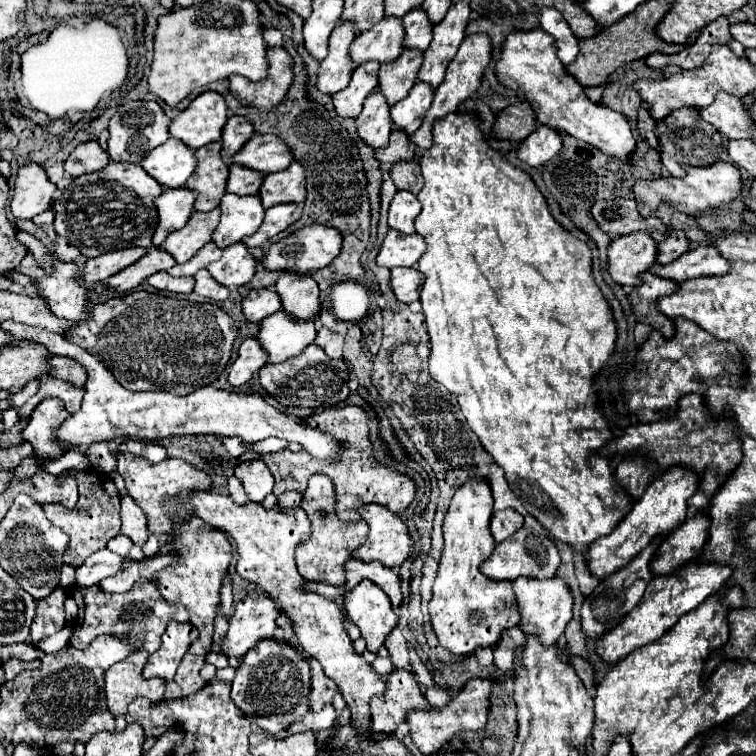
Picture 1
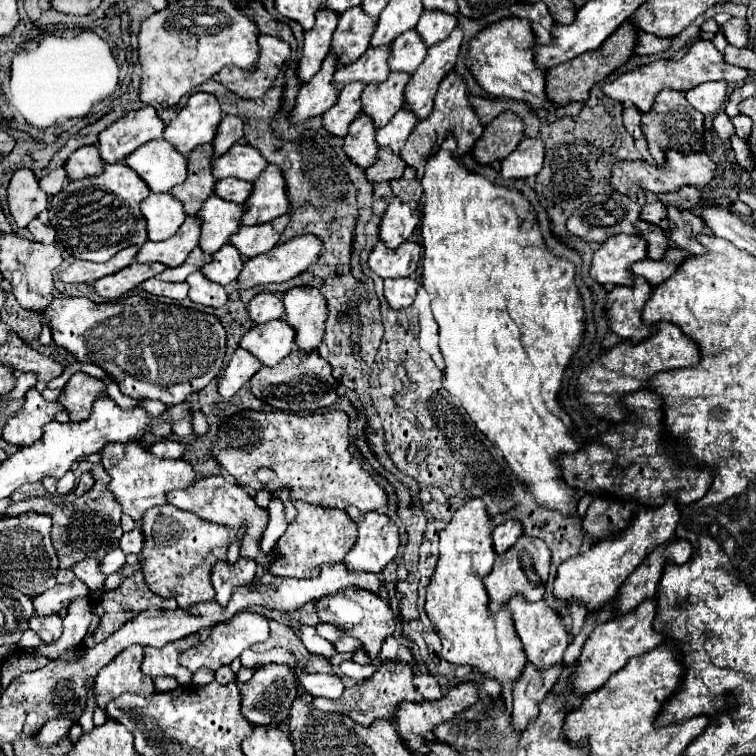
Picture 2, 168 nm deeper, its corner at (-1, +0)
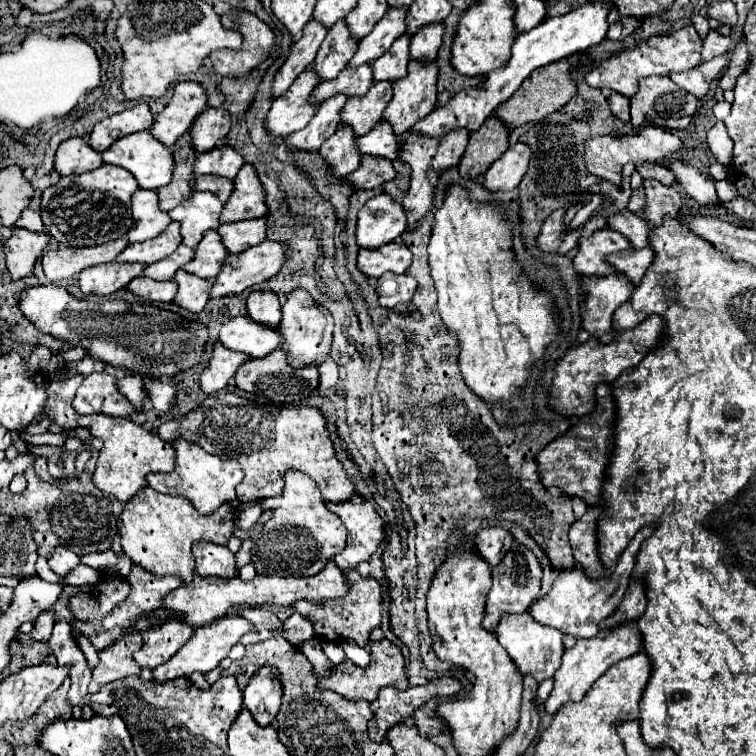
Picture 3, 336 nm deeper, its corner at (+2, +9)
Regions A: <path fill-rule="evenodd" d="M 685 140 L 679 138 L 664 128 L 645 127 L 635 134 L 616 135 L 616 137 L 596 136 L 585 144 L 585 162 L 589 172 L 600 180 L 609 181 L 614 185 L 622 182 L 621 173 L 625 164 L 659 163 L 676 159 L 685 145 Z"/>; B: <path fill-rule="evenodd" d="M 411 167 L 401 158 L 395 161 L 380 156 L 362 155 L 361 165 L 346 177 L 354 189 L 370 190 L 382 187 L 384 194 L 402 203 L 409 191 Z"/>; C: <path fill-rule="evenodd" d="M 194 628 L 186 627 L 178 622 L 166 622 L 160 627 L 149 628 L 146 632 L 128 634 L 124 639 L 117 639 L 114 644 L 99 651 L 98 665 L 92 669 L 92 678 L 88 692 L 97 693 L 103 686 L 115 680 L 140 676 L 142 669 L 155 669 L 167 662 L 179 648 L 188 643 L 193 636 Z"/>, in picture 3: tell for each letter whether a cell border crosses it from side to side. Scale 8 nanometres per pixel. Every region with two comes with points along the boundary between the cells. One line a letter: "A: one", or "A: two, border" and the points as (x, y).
A: one
B: two, border (393, 161), (392, 166), (395, 174), (391, 179), (385, 181), (382, 186)
C: two, border (141, 633), (142, 644), (133, 654), (133, 658), (142, 668)

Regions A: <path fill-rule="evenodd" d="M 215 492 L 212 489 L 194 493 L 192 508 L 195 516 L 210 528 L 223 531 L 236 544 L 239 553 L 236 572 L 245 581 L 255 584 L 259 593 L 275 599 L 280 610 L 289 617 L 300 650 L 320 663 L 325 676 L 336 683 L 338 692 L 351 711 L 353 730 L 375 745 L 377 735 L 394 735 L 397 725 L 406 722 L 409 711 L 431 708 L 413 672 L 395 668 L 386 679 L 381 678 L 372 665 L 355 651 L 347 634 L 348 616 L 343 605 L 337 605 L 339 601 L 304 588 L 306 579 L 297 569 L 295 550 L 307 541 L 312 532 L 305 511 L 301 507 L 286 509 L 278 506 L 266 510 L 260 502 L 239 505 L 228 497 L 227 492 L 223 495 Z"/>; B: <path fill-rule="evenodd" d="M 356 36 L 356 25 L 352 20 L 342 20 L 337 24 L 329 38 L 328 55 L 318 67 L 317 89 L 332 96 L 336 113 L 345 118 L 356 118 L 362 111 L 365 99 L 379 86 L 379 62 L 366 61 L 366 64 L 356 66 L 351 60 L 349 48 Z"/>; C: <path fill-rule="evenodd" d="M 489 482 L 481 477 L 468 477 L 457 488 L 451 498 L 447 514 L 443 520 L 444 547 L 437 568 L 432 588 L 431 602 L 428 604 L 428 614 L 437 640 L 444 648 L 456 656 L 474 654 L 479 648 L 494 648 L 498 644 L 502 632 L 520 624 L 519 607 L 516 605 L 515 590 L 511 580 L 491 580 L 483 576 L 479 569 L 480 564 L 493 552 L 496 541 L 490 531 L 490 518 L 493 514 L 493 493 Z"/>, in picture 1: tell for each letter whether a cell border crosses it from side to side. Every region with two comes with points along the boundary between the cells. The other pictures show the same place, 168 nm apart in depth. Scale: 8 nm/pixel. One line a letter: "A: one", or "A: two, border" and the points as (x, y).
A: two, border (385, 679), (385, 690), (382, 693), (375, 694), (369, 700), (370, 728), (376, 735)
B: two, border (356, 66), (348, 83), (332, 96)
C: one

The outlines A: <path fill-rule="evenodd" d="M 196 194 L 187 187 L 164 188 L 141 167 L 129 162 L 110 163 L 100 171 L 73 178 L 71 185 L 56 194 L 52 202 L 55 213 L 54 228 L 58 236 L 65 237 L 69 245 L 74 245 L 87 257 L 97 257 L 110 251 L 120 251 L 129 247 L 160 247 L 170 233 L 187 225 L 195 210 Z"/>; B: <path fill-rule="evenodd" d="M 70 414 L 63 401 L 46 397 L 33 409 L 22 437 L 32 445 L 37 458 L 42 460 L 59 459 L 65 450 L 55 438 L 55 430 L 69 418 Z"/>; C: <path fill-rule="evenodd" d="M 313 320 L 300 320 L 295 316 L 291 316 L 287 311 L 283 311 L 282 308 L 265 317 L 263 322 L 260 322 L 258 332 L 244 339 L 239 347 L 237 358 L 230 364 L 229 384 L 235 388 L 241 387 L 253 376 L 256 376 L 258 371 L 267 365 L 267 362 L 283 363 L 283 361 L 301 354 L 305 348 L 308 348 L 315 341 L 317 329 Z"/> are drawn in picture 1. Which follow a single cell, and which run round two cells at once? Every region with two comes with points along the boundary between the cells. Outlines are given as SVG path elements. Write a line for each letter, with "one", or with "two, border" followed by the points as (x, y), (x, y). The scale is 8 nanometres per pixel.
A: two, border (163, 187), (154, 200), (158, 219), (152, 234), (152, 245)
B: one
C: two, border (255, 335), (260, 345), (266, 351), (269, 361)

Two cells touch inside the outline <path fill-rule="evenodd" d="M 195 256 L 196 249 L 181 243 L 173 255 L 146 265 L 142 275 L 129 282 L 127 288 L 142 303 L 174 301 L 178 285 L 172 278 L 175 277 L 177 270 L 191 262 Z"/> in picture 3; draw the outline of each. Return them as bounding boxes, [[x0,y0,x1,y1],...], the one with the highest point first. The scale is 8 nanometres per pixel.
[[142,243,196,281],[127,275,178,303]]

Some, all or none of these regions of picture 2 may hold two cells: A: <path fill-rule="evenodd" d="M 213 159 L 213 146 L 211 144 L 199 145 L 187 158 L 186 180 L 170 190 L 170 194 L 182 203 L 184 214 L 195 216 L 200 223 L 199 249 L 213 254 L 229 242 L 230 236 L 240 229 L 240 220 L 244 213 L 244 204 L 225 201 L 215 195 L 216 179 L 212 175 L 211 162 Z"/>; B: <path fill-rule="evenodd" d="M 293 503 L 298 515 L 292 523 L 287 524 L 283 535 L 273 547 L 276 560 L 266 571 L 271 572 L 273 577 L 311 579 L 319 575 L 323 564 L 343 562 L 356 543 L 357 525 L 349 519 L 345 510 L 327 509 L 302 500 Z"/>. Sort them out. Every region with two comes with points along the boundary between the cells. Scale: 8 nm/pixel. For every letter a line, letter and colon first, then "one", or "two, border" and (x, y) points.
A: two, border (214, 194), (199, 207), (194, 215)
B: one

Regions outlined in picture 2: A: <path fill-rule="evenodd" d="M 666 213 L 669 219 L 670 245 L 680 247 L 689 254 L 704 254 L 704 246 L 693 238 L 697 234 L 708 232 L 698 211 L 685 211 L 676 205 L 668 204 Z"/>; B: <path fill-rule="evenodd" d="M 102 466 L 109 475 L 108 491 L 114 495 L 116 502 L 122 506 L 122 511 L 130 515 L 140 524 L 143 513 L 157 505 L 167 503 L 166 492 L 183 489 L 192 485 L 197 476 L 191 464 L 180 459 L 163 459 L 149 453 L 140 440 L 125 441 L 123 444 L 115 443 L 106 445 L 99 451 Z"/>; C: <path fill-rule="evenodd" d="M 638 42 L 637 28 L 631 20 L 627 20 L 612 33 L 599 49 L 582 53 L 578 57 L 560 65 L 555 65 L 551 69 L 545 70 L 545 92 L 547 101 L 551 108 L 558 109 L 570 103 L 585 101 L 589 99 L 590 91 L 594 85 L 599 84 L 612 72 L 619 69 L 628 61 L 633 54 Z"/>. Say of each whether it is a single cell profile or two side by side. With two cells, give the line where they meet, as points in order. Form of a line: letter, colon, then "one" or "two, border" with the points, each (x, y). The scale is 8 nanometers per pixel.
A: one
B: one
C: one

